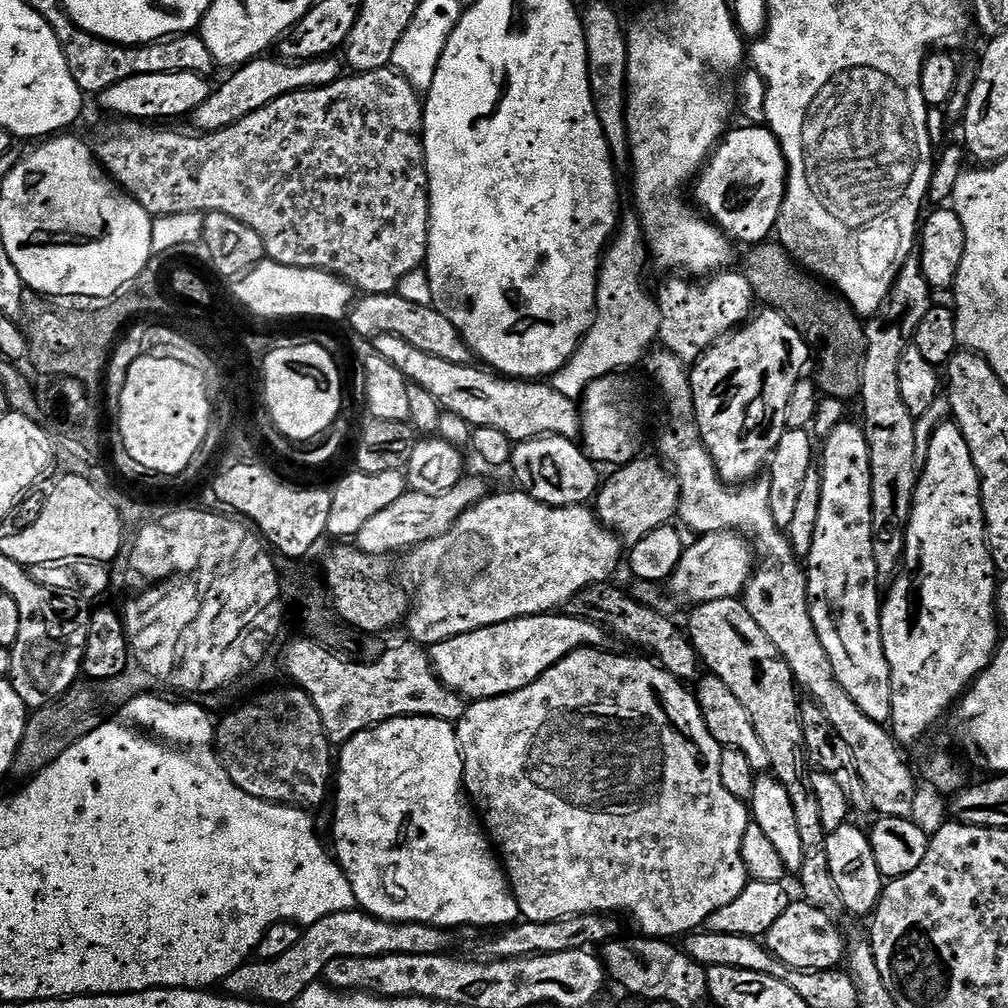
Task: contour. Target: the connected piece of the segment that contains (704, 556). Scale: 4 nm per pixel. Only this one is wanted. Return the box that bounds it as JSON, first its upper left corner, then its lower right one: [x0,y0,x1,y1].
[671,532,754,606]

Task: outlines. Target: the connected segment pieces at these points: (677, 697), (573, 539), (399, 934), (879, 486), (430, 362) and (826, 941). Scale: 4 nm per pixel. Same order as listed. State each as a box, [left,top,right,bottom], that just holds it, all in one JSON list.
[[455,646,750,938],[403,490,622,646],[222,910,453,1005],[858,259,934,582],[374,336,581,442],[762,902,846,972]]

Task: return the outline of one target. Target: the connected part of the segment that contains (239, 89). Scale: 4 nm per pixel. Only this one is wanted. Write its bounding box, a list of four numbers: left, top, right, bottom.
[190,55,341,133]

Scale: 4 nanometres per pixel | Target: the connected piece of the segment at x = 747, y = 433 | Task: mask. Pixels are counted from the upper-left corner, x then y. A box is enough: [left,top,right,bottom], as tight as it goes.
[690,308,810,486]

